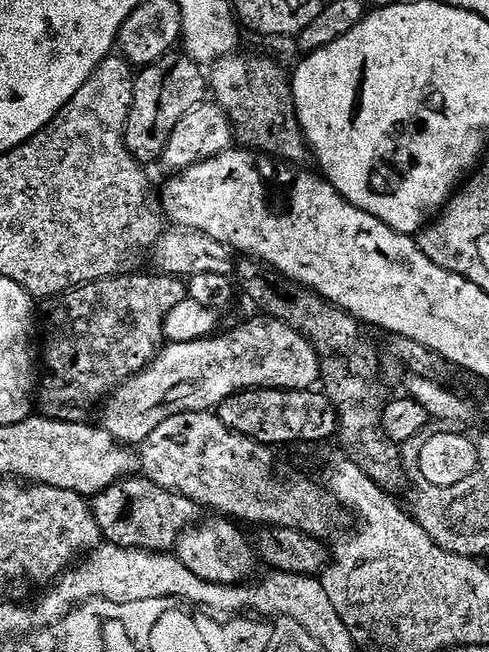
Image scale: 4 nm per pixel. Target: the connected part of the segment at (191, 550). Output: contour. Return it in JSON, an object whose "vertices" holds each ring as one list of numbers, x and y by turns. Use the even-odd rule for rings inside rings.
{"vertices":[[216,518,213,524,203,524,189,527,184,531,174,549,174,556,180,559,181,566,188,571,187,575,197,576,211,584,229,586,240,586,251,581,248,579,251,578,257,561,254,559,254,548,250,540,248,544,247,538,236,529,239,527,227,519]]}

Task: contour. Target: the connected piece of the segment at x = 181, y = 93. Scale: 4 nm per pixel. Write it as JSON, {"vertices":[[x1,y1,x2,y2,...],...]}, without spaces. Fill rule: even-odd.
{"vertices":[[169,54,157,64,143,69,132,86,132,109,124,127,124,145,128,147,137,164,149,166,161,159,164,148,174,134,174,126,206,100,206,76,201,65,187,54]]}

